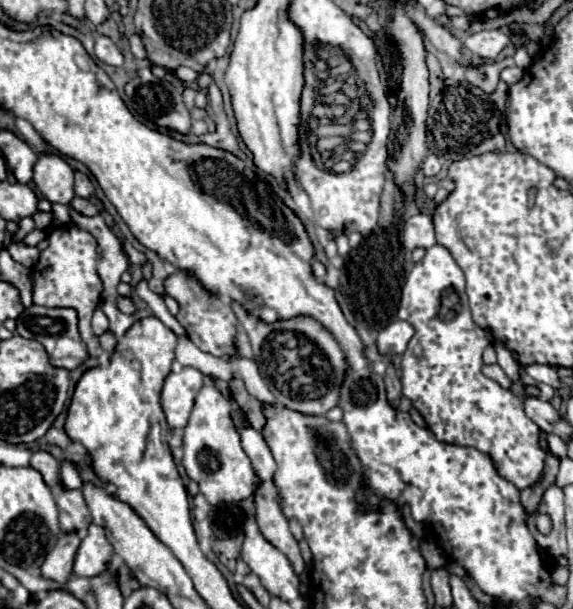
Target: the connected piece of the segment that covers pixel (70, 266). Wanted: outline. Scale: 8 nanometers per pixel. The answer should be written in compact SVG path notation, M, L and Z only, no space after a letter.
M70 223L48 233L48 247L40 253L38 263L32 267L34 303L42 307L74 307L78 311L80 325L84 325L84 343L92 357L98 355L100 345L98 337L92 333L90 319L94 309L100 305L100 295L104 289L96 271L96 259L98 259L96 239L88 231L82 231Z

